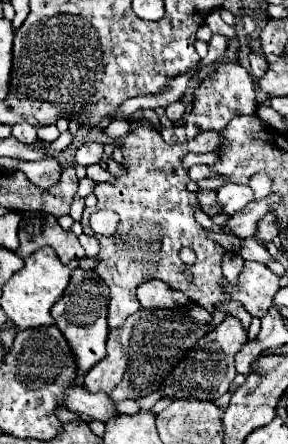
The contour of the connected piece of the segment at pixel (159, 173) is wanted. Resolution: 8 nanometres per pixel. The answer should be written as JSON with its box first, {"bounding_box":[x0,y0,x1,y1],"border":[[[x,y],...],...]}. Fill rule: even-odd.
{"bounding_box":[81,126,229,328],"border":[[[135,126],[123,140],[123,162],[121,168],[125,170],[123,176],[115,176],[113,182],[101,182],[95,186],[97,206],[85,208],[81,224],[85,234],[97,236],[101,242],[101,254],[99,254],[99,266],[95,272],[99,278],[105,280],[105,284],[111,290],[111,302],[109,302],[109,328],[121,326],[127,316],[135,314],[139,310],[139,302],[135,296],[135,290],[145,280],[163,280],[171,288],[181,290],[189,300],[197,302],[209,312],[215,312],[217,302],[229,300],[229,294],[225,292],[225,286],[221,286],[223,280],[223,254],[227,252],[219,242],[211,240],[207,230],[197,224],[195,212],[199,210],[197,194],[187,190],[189,174],[183,166],[185,154],[205,154],[213,152],[221,146],[223,138],[217,130],[201,132],[199,136],[191,138],[187,144],[167,144],[161,134],[151,126]],[[95,210],[113,210],[119,214],[121,222],[117,228],[117,234],[107,238],[101,234],[95,234],[89,226],[89,214]],[[181,248],[191,248],[197,256],[195,264],[191,266],[193,280],[187,280],[183,276],[183,270],[187,268],[183,260],[179,258]]]}

